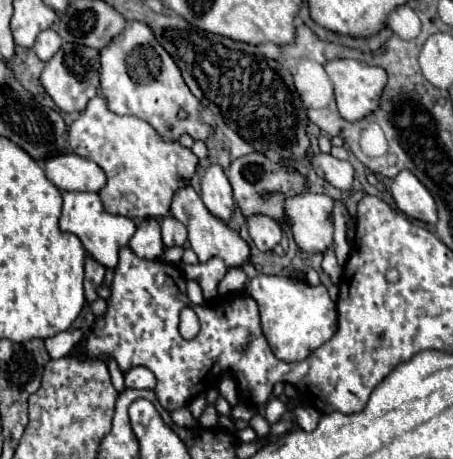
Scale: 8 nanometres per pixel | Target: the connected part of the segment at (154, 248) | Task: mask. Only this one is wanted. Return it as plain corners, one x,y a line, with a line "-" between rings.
144,219
138,223
136,233
128,241
128,247
142,259
160,259
164,253
164,243
160,237
158,219

